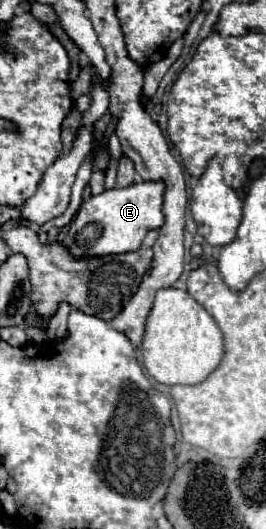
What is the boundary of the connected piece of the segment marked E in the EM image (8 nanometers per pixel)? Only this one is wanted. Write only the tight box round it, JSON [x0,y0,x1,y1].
[63,182,163,258]

